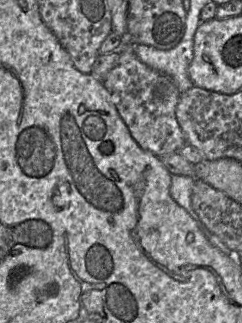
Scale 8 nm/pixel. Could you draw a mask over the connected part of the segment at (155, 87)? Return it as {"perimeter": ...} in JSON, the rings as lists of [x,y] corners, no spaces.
{"perimeter":[[[128,42],[123,43],[123,46],[118,50],[119,52],[119,59],[118,62],[116,64],[116,66],[114,68],[112,68],[109,73],[106,75],[106,77],[104,78],[104,80],[101,80],[105,89],[107,90],[107,92],[109,93],[120,117],[122,118],[122,120],[124,121],[124,123],[126,124],[131,136],[133,137],[133,139],[137,142],[137,144],[145,151],[148,151],[150,153],[152,153],[155,156],[162,156],[165,154],[170,154],[170,153],[179,153],[180,154],[180,150],[181,148],[186,144],[186,138],[184,133],[182,132],[177,119],[176,119],[176,107],[179,101],[179,97],[180,97],[180,92],[175,84],[175,82],[173,81],[173,79],[162,72],[156,71],[152,68],[150,68],[149,66],[147,66],[146,64],[144,64],[135,54],[135,52],[133,51],[133,45],[145,45],[145,44],[130,44]]]}

